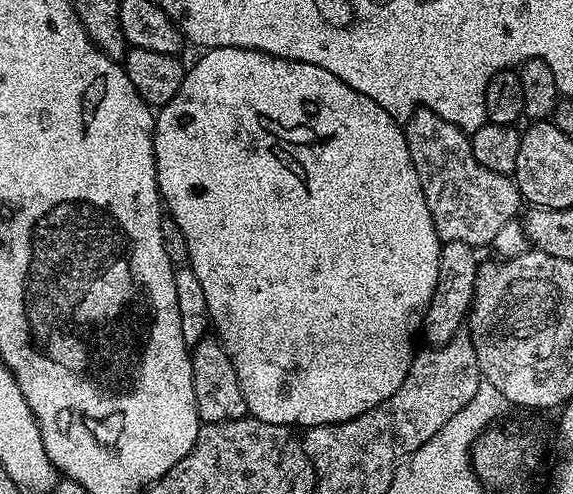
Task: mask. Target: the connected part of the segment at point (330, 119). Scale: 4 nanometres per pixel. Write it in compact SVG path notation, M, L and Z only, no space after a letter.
M216 46L205 51L206 54L193 67L187 69L184 80L180 84L180 92L168 104L164 104L157 111L154 120L154 155L156 156L156 168L158 169L158 190L162 194L162 200L169 217L174 219L180 230L184 232L184 240L188 244L189 269L196 272L196 278L204 287L204 297L210 305L210 317L216 337L226 349L226 355L232 360L232 368L236 368L236 380L240 380L240 392L246 401L247 411L253 417L264 420L268 424L280 424L291 428L309 428L323 426L333 422L347 422L372 408L376 408L381 402L386 402L404 384L404 376L408 376L408 368L412 364L416 353L414 346L414 333L417 335L422 328L422 319L426 317L426 309L436 292L438 273L440 272L440 252L443 241L438 237L436 224L432 220L432 212L428 210L426 197L420 184L420 176L416 176L416 168L412 164L412 156L408 152L408 140L406 131L400 125L399 119L392 117L376 100L368 100L356 88L344 84L340 76L332 76L328 68L320 68L316 64L297 62L287 58L277 58L271 54L265 54L263 50L249 50L248 48L232 48L231 46Z

